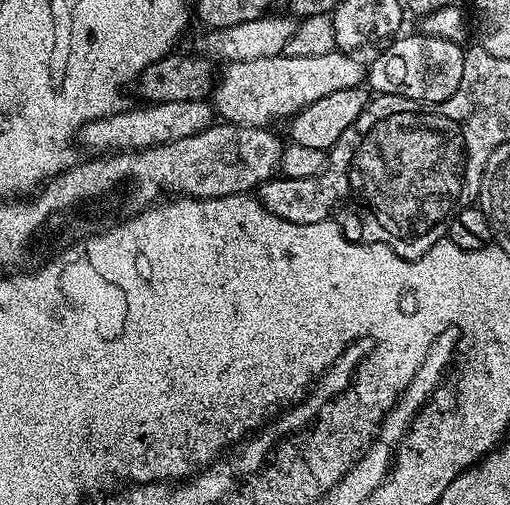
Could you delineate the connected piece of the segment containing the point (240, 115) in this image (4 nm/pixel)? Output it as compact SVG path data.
M333 51L326 55L306 55L305 57L267 57L266 59L250 59L249 61L234 61L227 66L224 78L217 80L210 101L215 112L220 113L229 125L241 125L242 127L254 127L262 129L275 126L275 121L287 122L296 116L310 103L318 103L326 95L343 89L358 89L366 81L366 65L360 62L359 56L348 51Z

